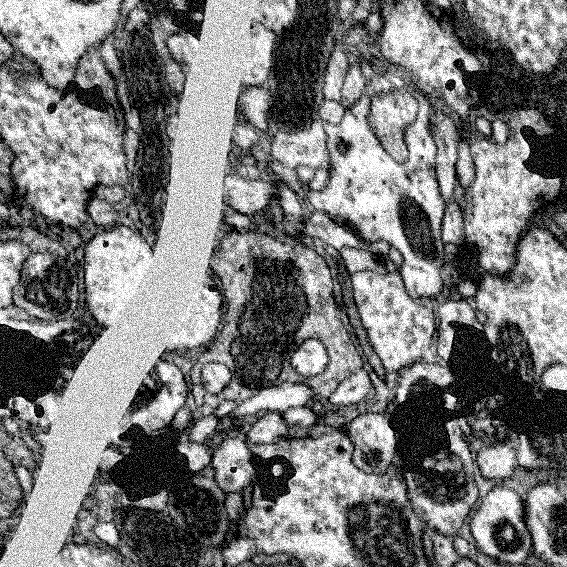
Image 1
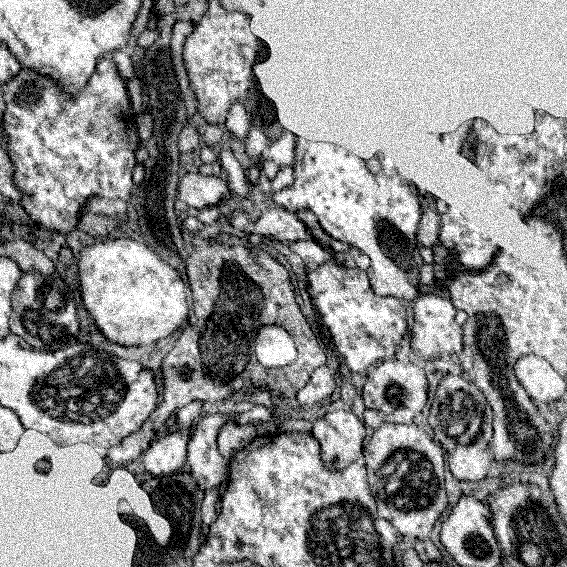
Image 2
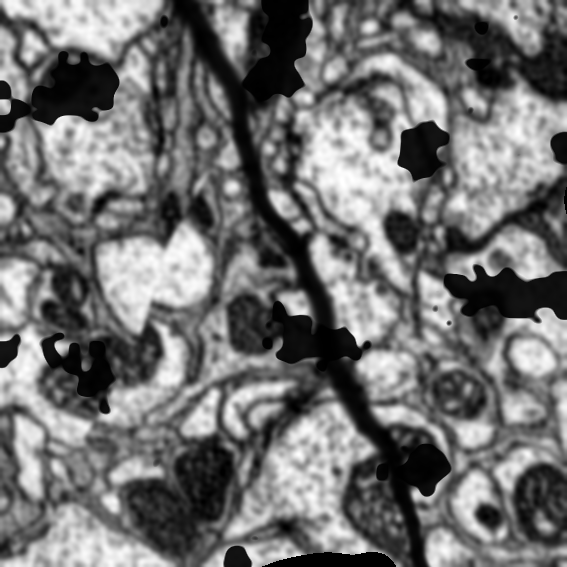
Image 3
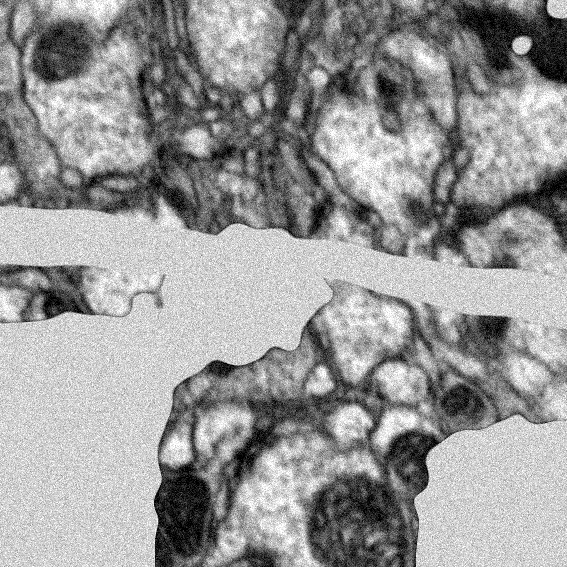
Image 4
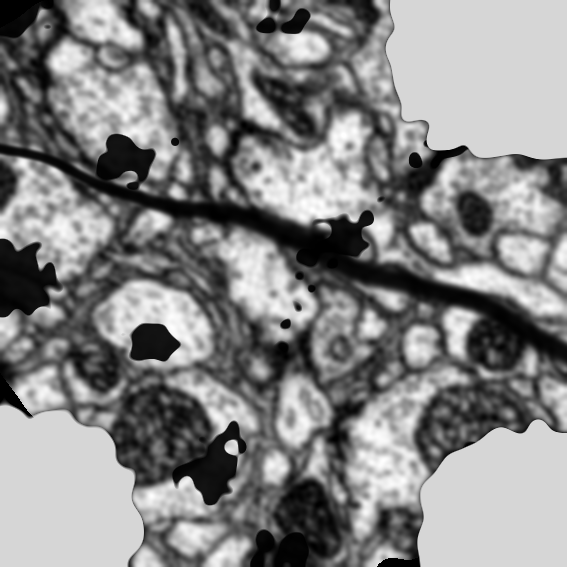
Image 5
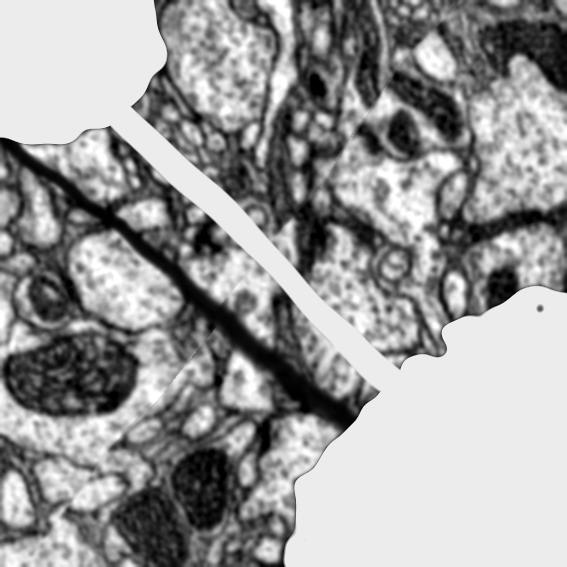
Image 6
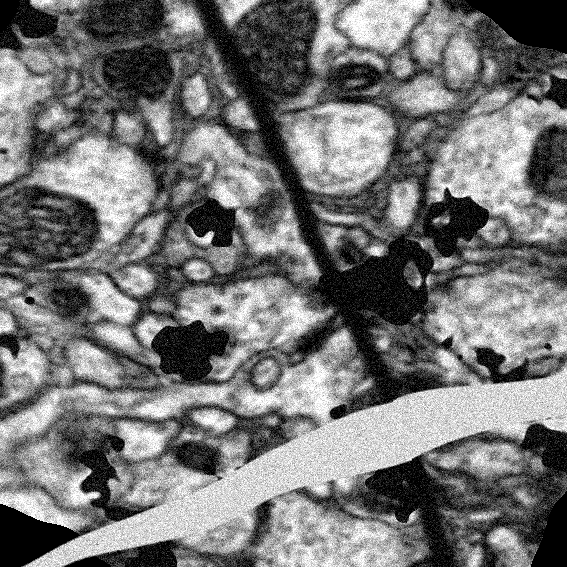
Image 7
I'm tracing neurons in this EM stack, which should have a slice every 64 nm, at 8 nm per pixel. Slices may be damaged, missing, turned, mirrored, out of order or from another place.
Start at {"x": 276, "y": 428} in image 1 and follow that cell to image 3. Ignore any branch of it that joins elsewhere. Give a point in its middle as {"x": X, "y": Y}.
{"x": 264, "y": 413}

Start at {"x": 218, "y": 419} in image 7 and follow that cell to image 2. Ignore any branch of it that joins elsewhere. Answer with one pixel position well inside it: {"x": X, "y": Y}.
{"x": 435, "y": 334}

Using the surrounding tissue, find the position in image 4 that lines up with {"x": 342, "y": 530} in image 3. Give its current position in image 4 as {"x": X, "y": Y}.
{"x": 311, "y": 559}

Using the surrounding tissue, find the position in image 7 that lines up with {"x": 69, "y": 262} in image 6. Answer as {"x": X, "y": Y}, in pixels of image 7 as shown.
{"x": 378, "y": 108}

